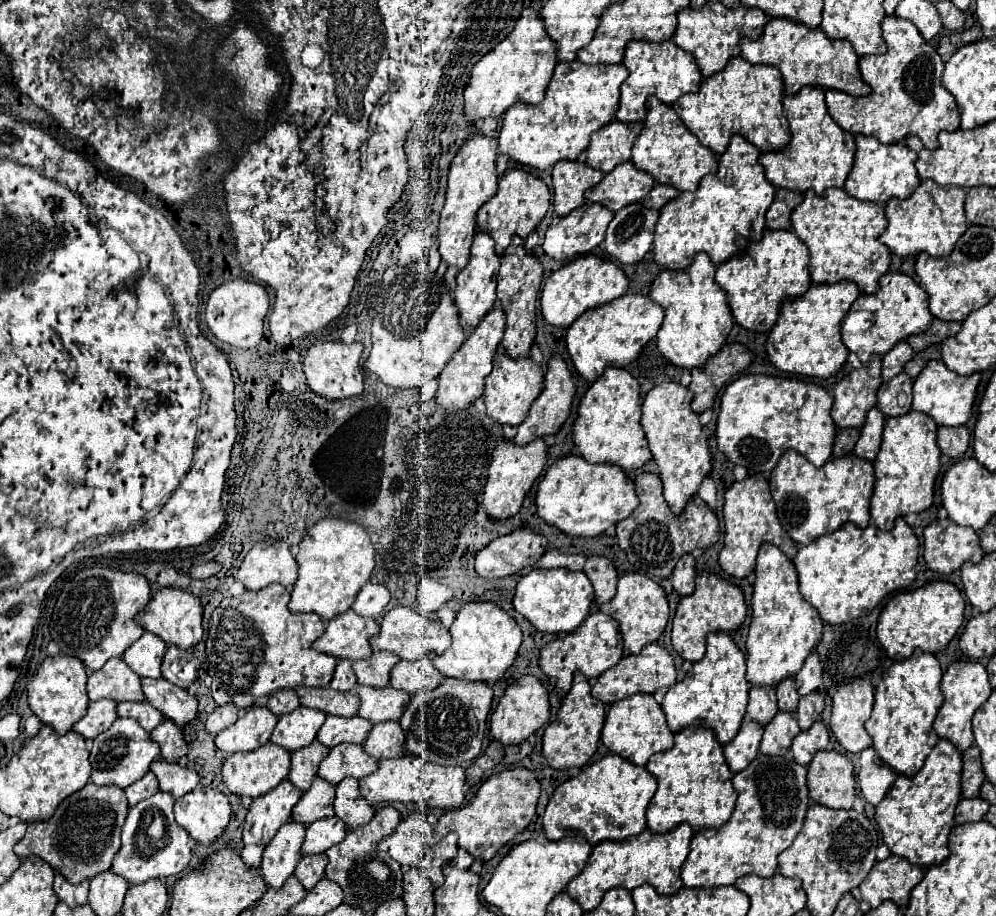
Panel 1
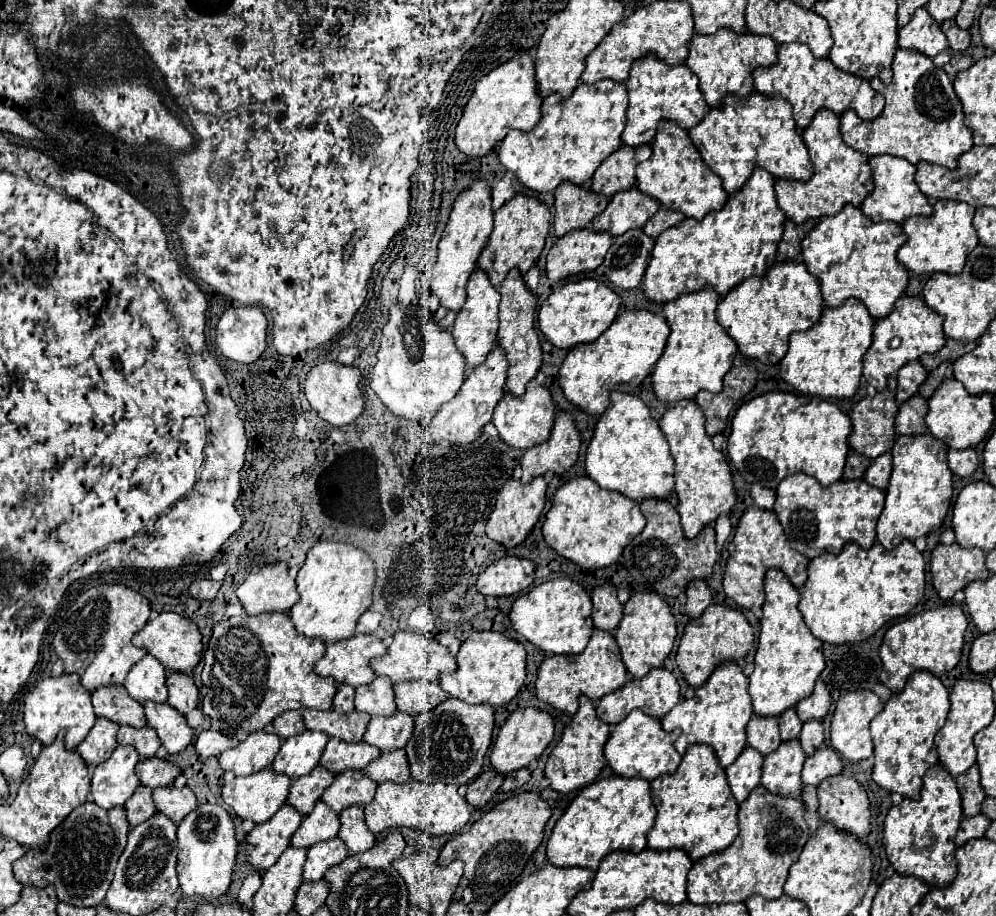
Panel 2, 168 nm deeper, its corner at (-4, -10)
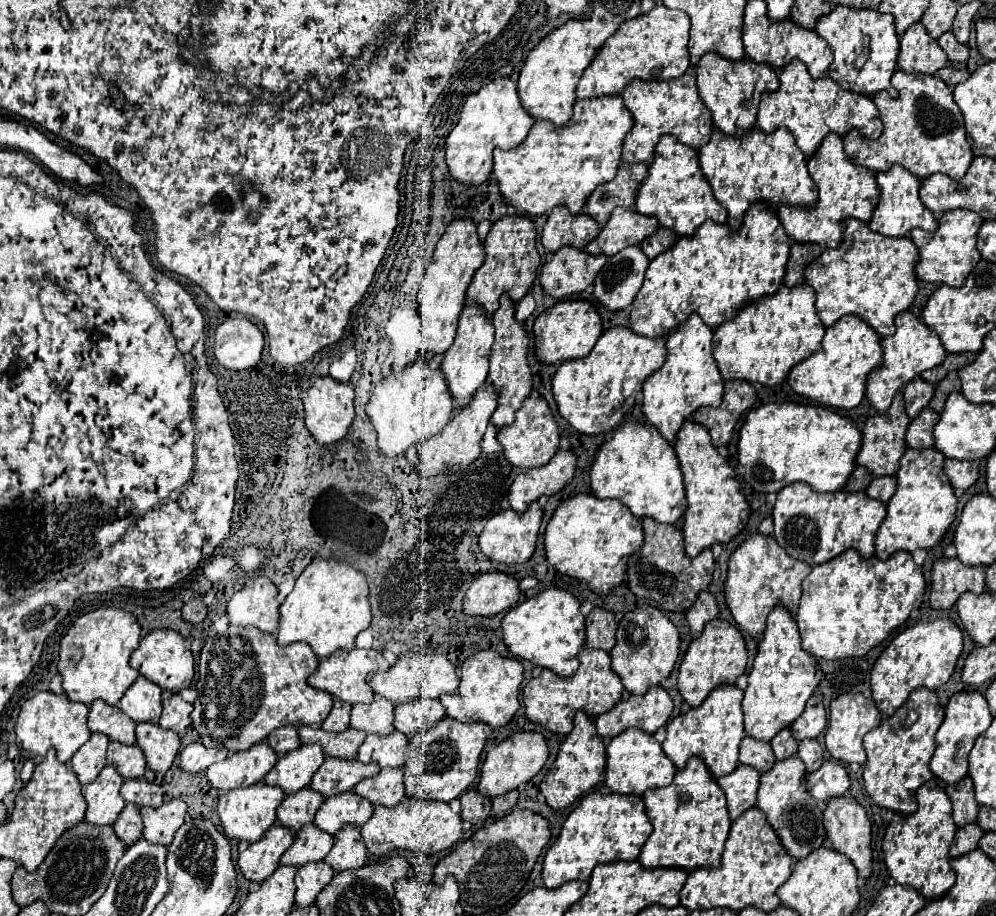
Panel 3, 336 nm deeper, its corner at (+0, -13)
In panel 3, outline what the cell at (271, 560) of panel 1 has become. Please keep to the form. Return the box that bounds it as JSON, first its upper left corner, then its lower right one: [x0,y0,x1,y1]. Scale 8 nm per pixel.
[226,576,280,634]

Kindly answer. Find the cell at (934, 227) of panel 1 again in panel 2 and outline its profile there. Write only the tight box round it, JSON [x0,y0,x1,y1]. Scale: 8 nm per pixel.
[896,201,978,273]

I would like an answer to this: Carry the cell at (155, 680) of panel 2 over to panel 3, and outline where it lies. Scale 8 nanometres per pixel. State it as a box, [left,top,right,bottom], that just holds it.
[118,678,162,722]

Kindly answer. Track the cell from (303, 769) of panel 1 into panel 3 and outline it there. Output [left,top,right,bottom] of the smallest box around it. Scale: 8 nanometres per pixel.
[278,788,324,832]

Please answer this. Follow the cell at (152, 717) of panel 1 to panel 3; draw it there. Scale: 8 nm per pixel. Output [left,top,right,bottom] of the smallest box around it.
[106,742,146,780]

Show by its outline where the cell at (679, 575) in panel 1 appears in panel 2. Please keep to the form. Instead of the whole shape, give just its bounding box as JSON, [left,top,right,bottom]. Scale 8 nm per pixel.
[686,579,712,617]

